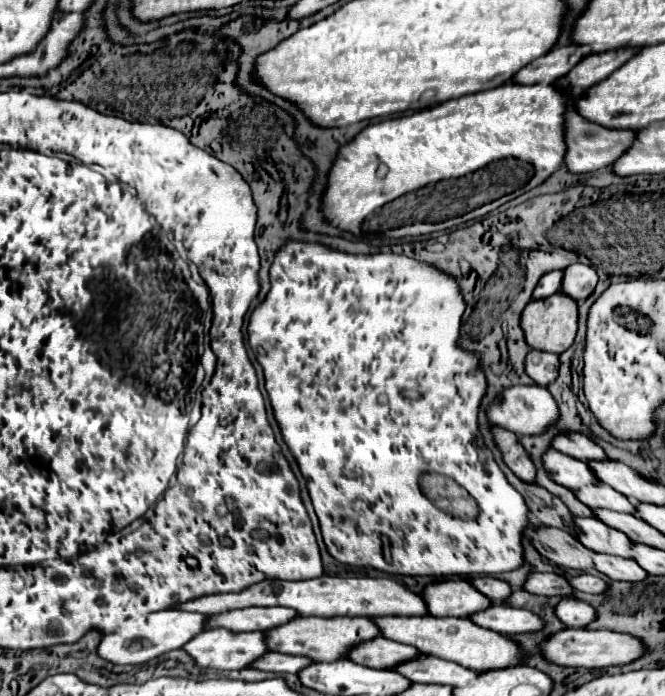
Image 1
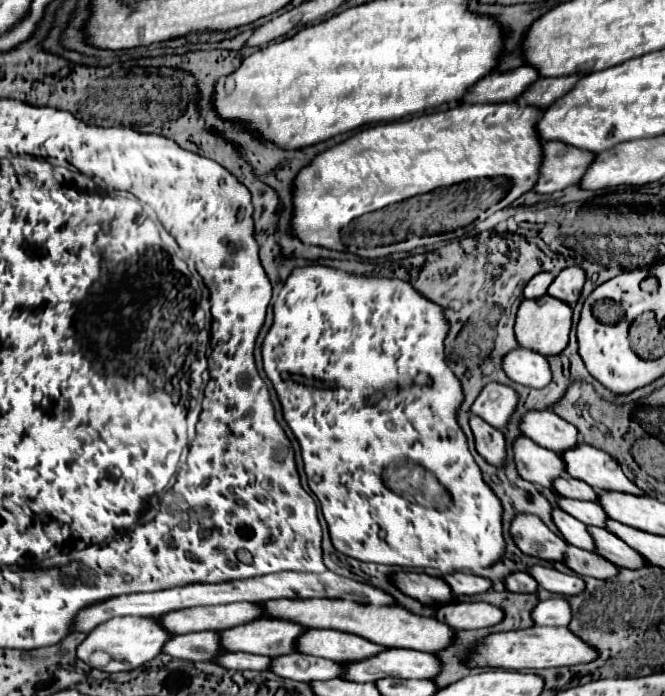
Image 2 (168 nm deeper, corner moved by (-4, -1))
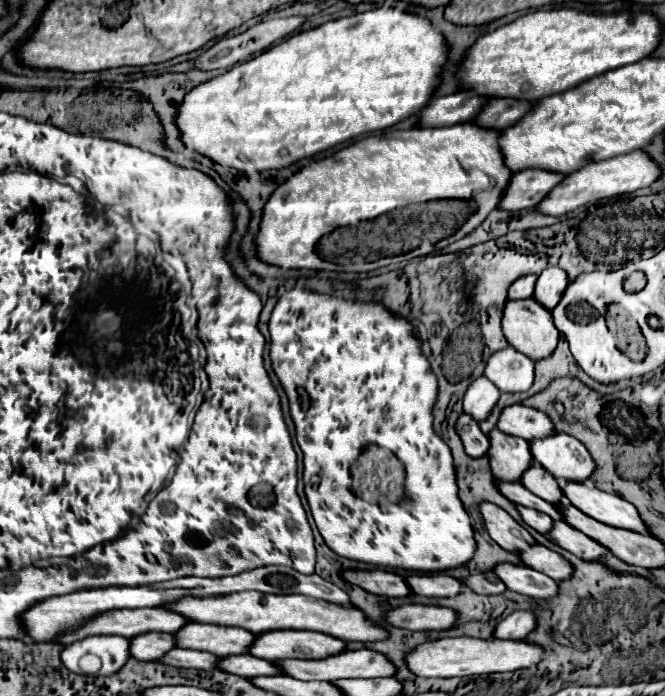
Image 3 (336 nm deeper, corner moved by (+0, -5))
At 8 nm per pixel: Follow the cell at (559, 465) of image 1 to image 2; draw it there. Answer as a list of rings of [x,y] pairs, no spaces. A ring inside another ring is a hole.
[[[518,436],[512,442],[512,450],[518,474],[532,484],[552,488],[552,480],[564,474],[564,462],[560,454],[534,444],[526,436]]]

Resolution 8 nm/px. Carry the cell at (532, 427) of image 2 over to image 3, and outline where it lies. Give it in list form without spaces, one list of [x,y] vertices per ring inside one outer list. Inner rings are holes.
[[[514,404],[502,410],[496,428],[500,428],[504,434],[524,438],[526,442],[532,442],[536,438],[548,438],[556,434],[556,428],[550,416],[546,416],[540,410],[522,406],[522,404]]]

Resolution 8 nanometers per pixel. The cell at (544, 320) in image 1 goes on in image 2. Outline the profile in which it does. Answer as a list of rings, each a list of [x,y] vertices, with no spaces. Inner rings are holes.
[[[540,296],[538,300],[522,300],[514,324],[518,344],[542,356],[554,356],[562,352],[568,344],[570,328],[572,328],[572,308],[552,296]]]

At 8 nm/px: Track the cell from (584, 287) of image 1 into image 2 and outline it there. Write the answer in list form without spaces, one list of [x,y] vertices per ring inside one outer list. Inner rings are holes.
[[[578,266],[564,268],[564,270],[554,278],[554,282],[550,284],[548,294],[572,306],[572,304],[576,304],[578,298],[580,298],[584,280],[586,280],[586,276],[584,276],[584,270],[582,270],[582,268],[578,268]]]

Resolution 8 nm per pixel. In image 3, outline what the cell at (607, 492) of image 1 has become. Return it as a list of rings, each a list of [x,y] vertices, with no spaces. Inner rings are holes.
[[[532,464],[532,468],[526,470],[526,476],[522,476],[520,480],[530,492],[534,492],[536,496],[552,502],[552,504],[560,504],[564,502],[564,492],[560,490],[558,482],[554,476],[550,476],[550,472],[546,472],[542,468],[542,464]]]

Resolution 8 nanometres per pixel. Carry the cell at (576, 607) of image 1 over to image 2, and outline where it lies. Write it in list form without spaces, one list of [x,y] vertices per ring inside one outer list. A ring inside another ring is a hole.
[[[550,598],[538,602],[532,608],[530,618],[538,626],[566,626],[572,620],[572,612],[570,604],[564,598]]]

